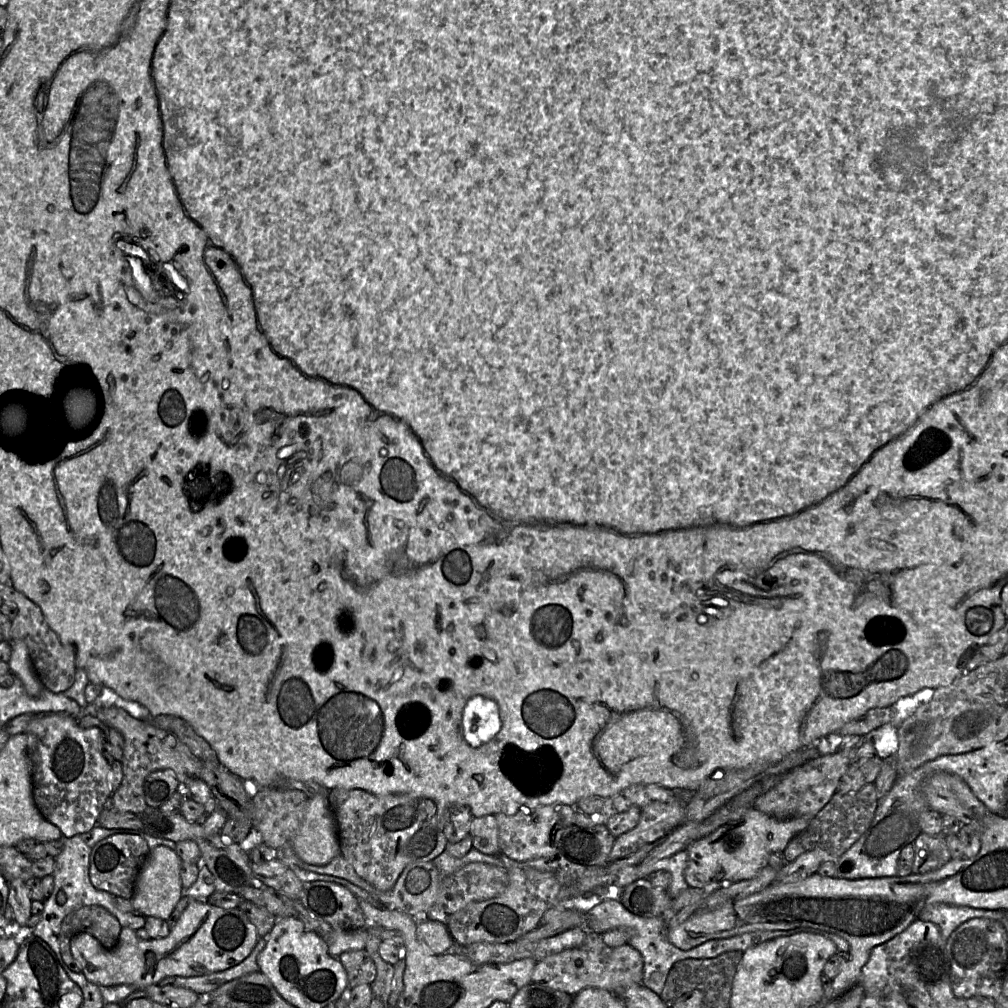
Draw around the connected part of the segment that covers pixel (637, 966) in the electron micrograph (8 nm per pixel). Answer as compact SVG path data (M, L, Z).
M588 931L584 942L575 948L565 949L536 963L530 984L539 984L560 990L572 996L586 988L600 988L617 996L633 984L642 984L643 957L629 944L616 947L606 945L601 935Z

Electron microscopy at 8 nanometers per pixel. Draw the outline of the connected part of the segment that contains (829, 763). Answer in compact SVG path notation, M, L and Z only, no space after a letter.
M845 746L834 753L810 760L783 775L777 785L757 798L753 807L779 820L798 817L811 819L819 813L837 792L839 780L850 763Z

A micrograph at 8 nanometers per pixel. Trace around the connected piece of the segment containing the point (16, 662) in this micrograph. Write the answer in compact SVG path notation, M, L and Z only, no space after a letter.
M20 639L11 640L10 643L10 672L21 680L29 696L39 696L44 686L34 671L26 643Z

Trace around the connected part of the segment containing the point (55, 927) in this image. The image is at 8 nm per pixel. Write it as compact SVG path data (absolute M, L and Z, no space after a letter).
M77 834L70 838L64 837L64 846L62 851L55 857L54 889L50 896L45 898L44 907L41 911L41 919L39 923L31 930L36 936L47 942L55 952L58 960L63 960L59 934L63 919L73 910L84 905L98 905L107 909L114 915L123 927L133 930L139 930L144 927L146 917L144 915L136 915L130 912L120 910L116 905L115 896L109 892L97 889L93 886L89 877L89 858L92 847L88 846L81 834Z

